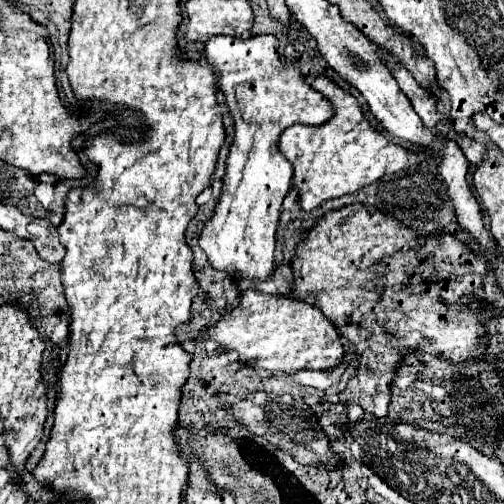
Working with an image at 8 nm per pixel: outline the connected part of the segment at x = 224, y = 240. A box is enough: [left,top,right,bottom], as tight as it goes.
[199,34,333,290]

